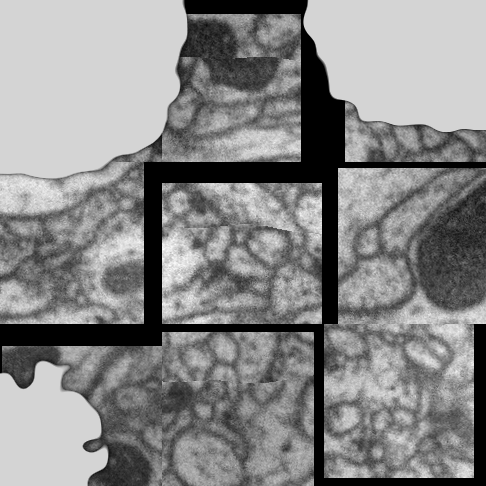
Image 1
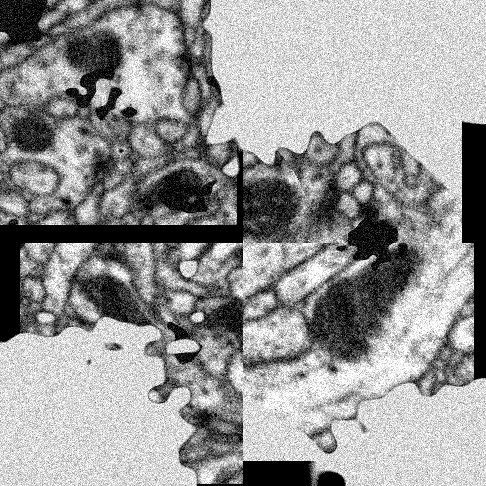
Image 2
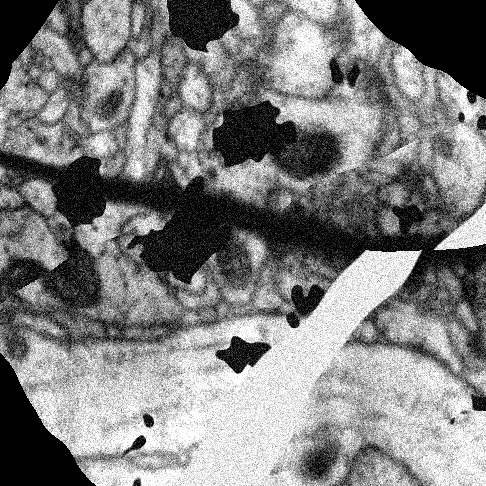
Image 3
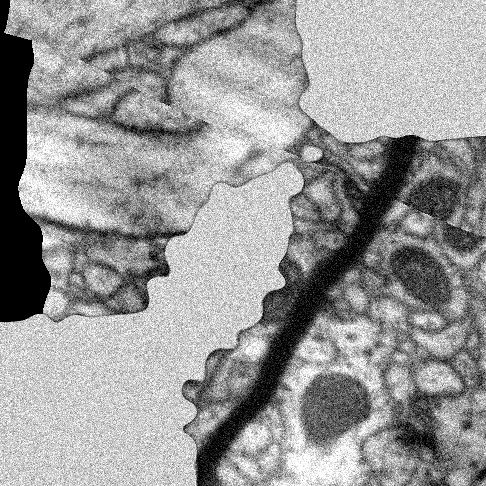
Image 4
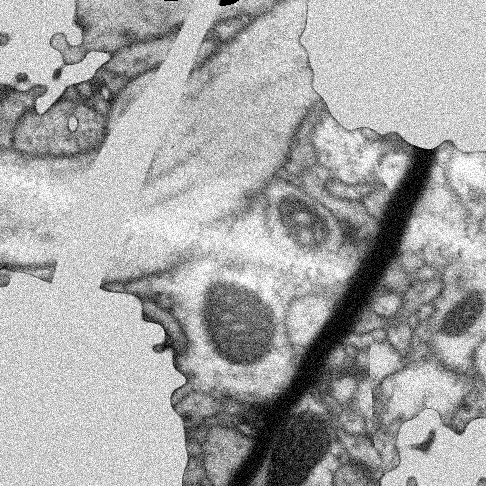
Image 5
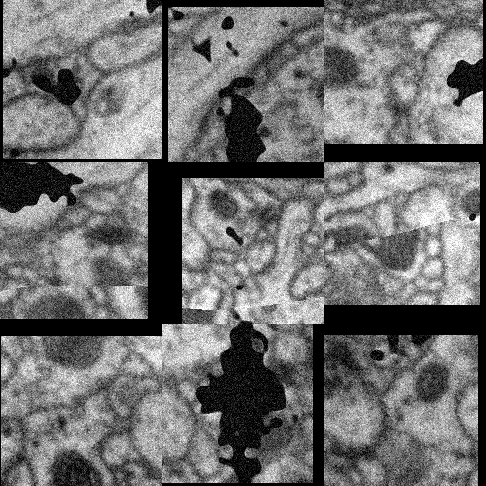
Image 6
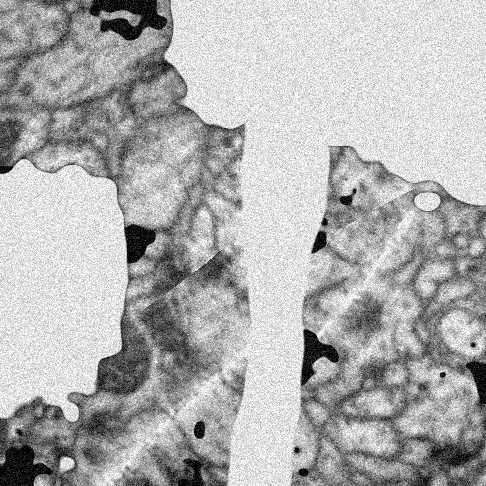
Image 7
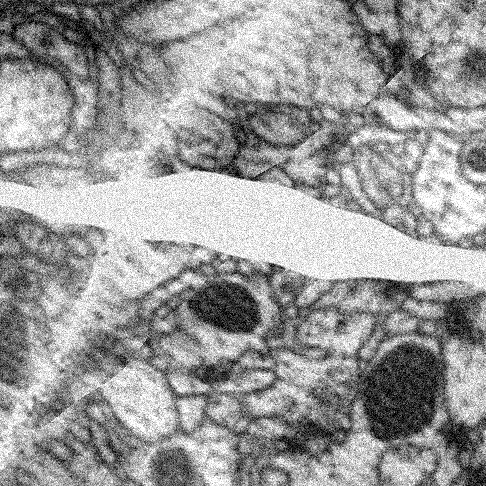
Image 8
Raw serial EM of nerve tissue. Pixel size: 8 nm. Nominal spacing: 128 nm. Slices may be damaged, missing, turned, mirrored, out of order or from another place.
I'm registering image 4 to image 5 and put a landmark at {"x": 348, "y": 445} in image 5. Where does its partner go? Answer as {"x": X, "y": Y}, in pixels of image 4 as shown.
{"x": 390, "y": 414}

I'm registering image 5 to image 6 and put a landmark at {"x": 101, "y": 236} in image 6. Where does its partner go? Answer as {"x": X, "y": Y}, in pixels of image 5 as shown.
{"x": 233, "y": 267}

